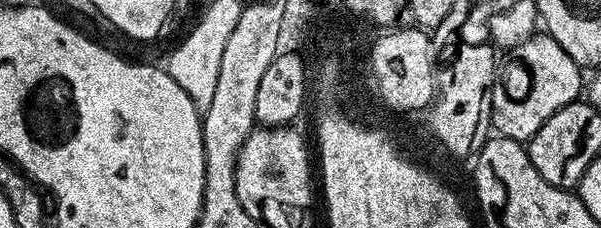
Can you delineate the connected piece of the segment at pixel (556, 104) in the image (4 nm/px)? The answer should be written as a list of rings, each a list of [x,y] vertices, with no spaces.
[[[548,34],[529,36],[518,45],[516,55],[530,71],[530,89],[523,100],[517,100],[510,96],[502,82],[495,82],[490,88],[490,122],[497,135],[528,142],[536,134],[536,130],[540,130],[540,126],[544,126],[544,122],[548,122],[548,118],[556,114],[556,110],[574,103],[583,95],[584,72],[576,62],[572,62],[572,58],[568,58],[564,46],[560,46],[560,42],[556,42]]]

